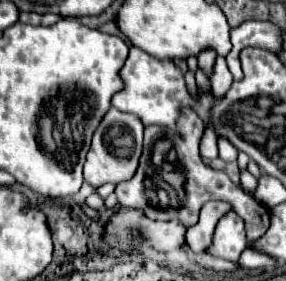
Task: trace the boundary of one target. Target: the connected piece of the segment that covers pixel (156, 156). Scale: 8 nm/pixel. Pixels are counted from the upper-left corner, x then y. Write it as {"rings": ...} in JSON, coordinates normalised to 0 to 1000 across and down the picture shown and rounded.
{"rings":[[[647,384],[626,399],[626,434],[605,463],[570,448],[514,448],[507,456],[507,512],[486,569],[486,598],[472,626],[444,648],[423,648],[402,669],[423,733],[493,740],[535,783],[598,783],[619,776],[647,804],[682,804],[703,733],[724,712],[780,712],[801,719],[808,740],[857,783],[864,847],[913,847],[934,811],[934,740],[906,726],[892,705],[843,683],[780,612],[759,612],[703,577],[696,505],[717,470],[717,434],[682,406],[675,384]]]}

